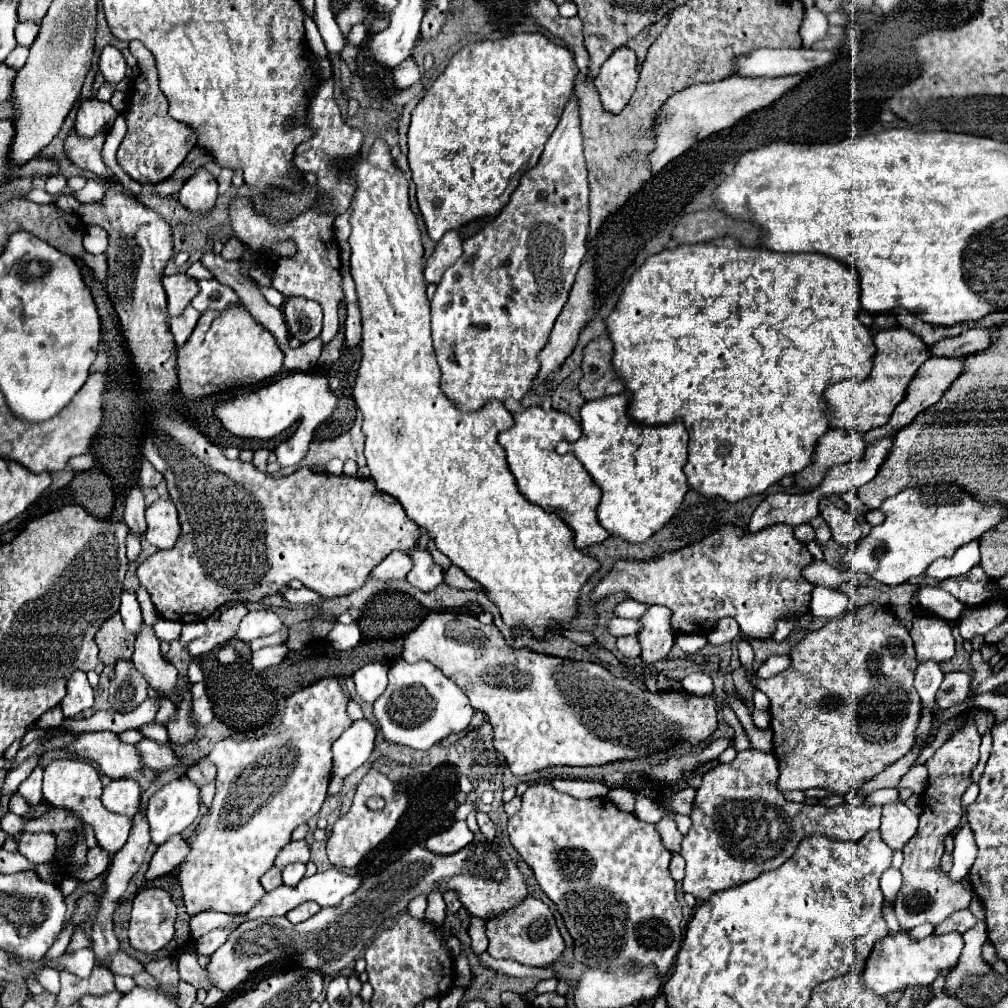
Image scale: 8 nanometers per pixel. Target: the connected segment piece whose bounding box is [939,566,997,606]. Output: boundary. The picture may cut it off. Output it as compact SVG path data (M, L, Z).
M981 566L971 568L971 572L965 576L945 578L939 582L939 588L953 594L957 600L965 602L967 606L979 606L985 600L997 596L997 594L989 594L989 586L991 586L991 580L985 576Z

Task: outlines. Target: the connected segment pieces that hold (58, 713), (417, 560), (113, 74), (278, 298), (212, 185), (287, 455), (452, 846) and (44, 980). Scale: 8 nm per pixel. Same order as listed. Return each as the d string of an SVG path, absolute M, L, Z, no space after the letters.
M60 705L45 712L37 721L35 729L54 728L64 720Z
M415 550L411 554L413 568L407 574L407 582L423 592L431 592L435 586L443 582L443 570L433 562L427 550Z
M105 46L99 60L99 72L107 84L119 84L127 76L127 62L115 46Z
M255 284L255 286L257 286L257 290L259 290L261 294L265 294L267 302L269 302L271 306L281 308L281 304L283 304L283 296L281 296L273 286L261 286L261 284Z
M199 168L189 180L185 180L183 188L179 190L179 202L181 206L189 208L191 212L207 212L213 208L217 198L219 184L213 174Z
M303 426L283 444L279 444L279 448L275 450L277 462L281 468L285 466L295 466L301 462L301 458L307 454L309 450L309 442L313 438L313 432L303 432Z
M459 820L449 830L431 836L425 842L425 846L435 854L453 854L461 850L463 846L467 846L471 840L473 840L473 832L469 830L465 820Z
M47 967L40 970L37 980L51 994L57 994L60 990L59 973L53 968Z

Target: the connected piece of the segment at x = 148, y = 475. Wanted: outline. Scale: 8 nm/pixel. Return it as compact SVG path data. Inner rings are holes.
M149 462L141 464L141 474L139 474L139 484L141 486L153 486L155 488L161 480L163 480L163 474L157 472L153 468L153 464L149 464Z

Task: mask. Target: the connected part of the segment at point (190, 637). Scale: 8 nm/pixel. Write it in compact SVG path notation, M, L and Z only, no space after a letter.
M191 622L191 624L185 624L183 630L181 630L181 636L179 636L179 642L183 644L183 648L189 648L189 644L191 644L193 640L201 638L205 632L207 632L205 622Z

